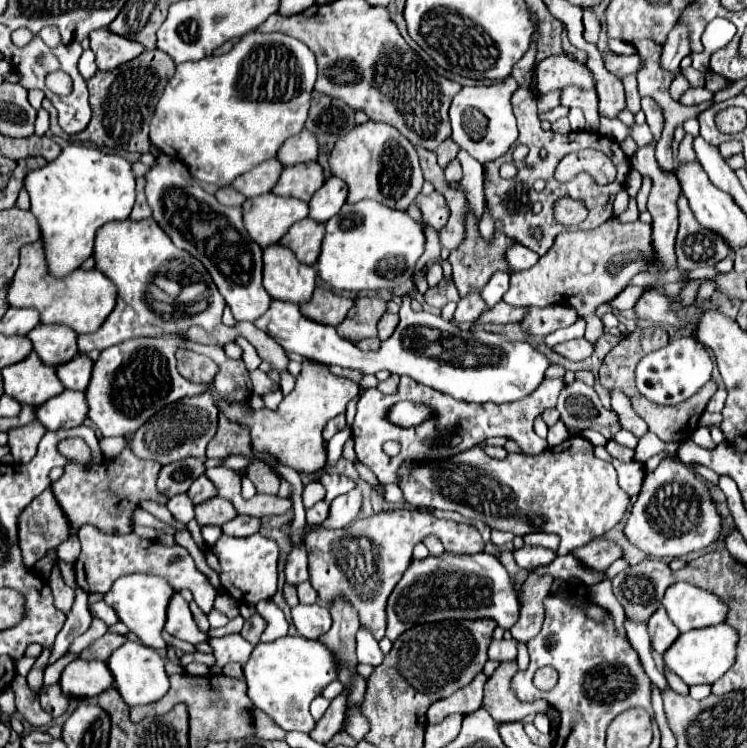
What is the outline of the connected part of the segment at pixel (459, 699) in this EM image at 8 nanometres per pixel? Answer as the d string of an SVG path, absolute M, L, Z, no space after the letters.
M479 673L478 677L474 677L474 681L470 685L466 685L464 689L460 689L458 693L436 701L430 709L428 709L428 723L440 723L446 715L450 713L472 713L482 706L484 697L484 685L487 681L487 676L484 673Z

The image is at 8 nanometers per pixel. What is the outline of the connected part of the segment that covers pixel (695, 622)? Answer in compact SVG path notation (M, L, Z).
M690 583L670 585L662 605L682 633L718 625L726 619L728 613L728 605L718 595Z

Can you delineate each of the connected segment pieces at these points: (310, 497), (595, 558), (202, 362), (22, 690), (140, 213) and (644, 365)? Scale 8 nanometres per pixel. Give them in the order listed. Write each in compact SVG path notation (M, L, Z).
M320 481L308 483L308 485L304 487L304 491L302 491L302 503L304 503L304 509L310 509L314 503L322 501L324 495L326 495L326 491L324 491L324 487L322 487Z
M594 539L588 545L584 545L582 549L576 549L574 555L580 561L586 561L586 565L590 565L590 569L604 569L606 571L616 559L620 559L624 555L624 551L614 541Z
M178 349L176 359L177 369L182 373L182 377L190 379L192 383L200 383L200 385L214 383L214 377L218 373L218 365L210 357L198 355L190 349Z
M16 675L14 677L14 683L12 683L12 689L16 693L16 709L18 713L34 727L42 727L42 725L48 725L52 721L52 717L38 705L38 695L30 689L26 689L26 677L22 675Z
M140 175L138 177L138 185L136 185L136 205L134 205L134 209L132 209L132 213L130 213L130 219L146 219L146 217L150 217L152 215L152 209L150 209L150 205L148 205L148 201L146 201L146 195L144 195L144 177Z
M680 337L670 341L664 349L646 355L636 367L636 387L638 391L658 405L676 405L692 397L704 383L710 381L714 361L708 349L694 337Z

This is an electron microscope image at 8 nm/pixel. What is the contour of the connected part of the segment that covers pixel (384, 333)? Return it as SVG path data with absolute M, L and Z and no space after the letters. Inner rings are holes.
M386 313L382 317L382 321L378 323L378 337L380 337L380 341L386 341L386 337L390 337L394 333L396 325L398 325L398 315Z

